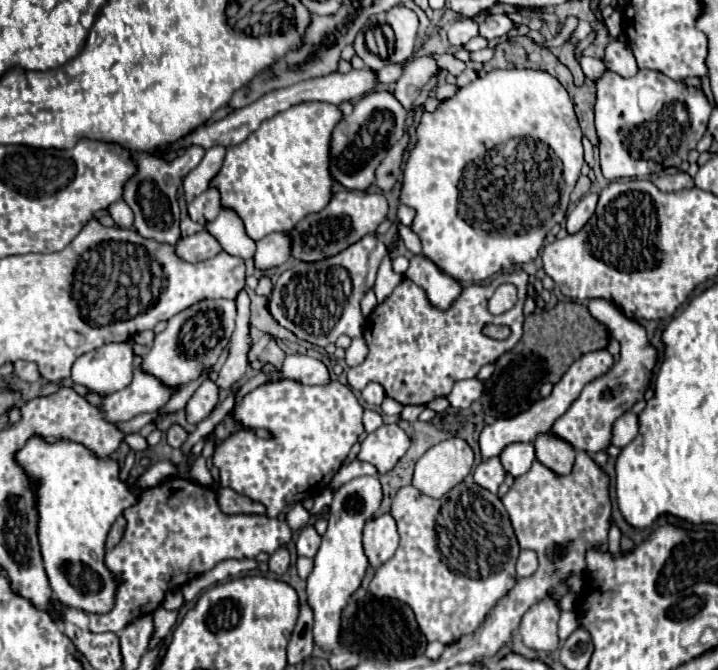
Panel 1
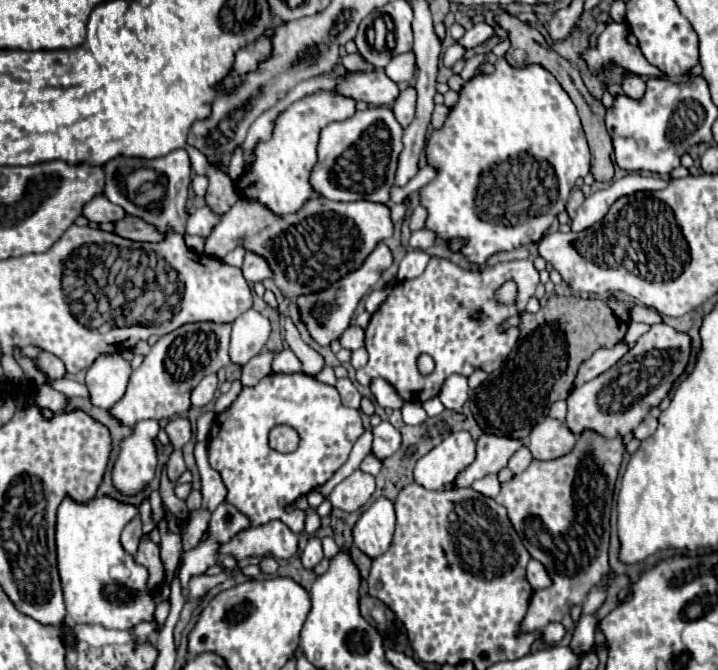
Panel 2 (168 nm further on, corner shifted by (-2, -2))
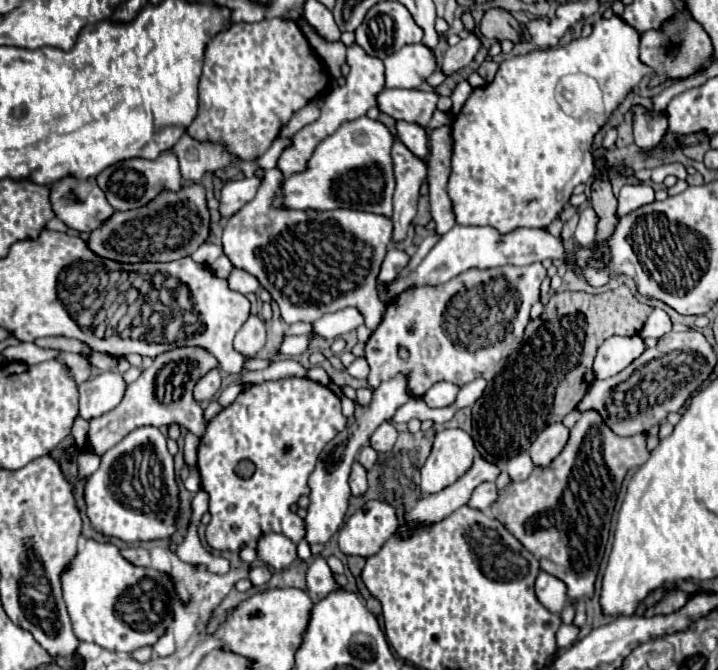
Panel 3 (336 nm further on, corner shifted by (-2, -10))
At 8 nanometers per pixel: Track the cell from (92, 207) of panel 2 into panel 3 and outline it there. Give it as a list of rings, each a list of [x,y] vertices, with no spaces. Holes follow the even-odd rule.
[[[63,178],[51,186],[51,204],[55,216],[79,232],[93,232],[115,212],[95,178]]]

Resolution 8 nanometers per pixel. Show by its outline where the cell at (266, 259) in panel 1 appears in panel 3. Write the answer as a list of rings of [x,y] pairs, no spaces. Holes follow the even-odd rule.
[[[233,268],[231,276],[229,276],[229,286],[241,294],[249,294],[249,292],[257,292],[261,288],[259,280],[255,276],[251,276],[249,272],[245,270],[239,270],[239,268]]]

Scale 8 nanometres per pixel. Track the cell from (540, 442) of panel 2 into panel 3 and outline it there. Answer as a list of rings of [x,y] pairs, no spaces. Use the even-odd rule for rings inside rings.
[[[563,424],[547,426],[529,448],[529,456],[535,466],[549,466],[565,448],[569,440],[569,430]]]

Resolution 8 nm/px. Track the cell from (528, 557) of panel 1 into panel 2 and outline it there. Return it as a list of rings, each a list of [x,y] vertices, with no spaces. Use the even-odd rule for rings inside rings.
[[[531,560],[529,562],[529,566],[527,566],[527,580],[529,580],[529,584],[535,590],[541,590],[545,586],[551,586],[551,578],[549,578],[545,566],[541,562],[537,562],[537,560]]]

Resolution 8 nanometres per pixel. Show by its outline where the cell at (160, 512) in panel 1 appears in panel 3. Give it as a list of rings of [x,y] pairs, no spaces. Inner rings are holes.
[[[269,532],[257,538],[257,558],[275,570],[285,570],[297,560],[297,546],[287,536]]]

